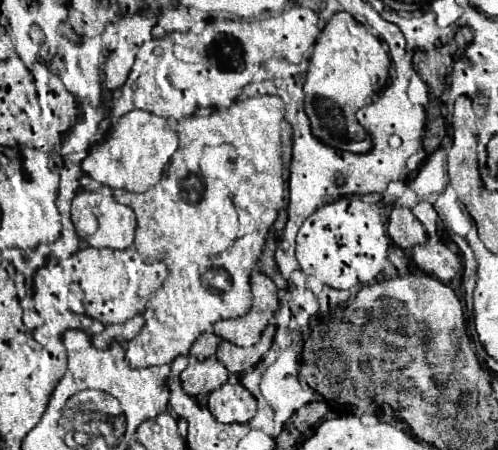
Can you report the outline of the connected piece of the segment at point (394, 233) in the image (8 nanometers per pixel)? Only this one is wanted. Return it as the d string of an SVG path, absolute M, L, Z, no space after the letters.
M406 206L392 208L386 232L388 232L390 240L400 248L412 248L416 244L426 242L426 232L424 232L422 224L414 218L410 208L406 208Z

